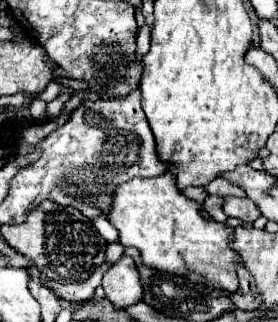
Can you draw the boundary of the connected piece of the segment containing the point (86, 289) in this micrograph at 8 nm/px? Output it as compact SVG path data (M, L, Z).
M30 263L30 269L38 271L38 279L40 279L40 283L46 285L46 287L50 287L58 297L62 297L62 299L66 299L66 301L86 301L86 299L92 297L94 289L100 285L102 275L104 275L106 269L108 269L108 263L100 265L100 271L92 273L92 277L88 277L84 283L70 283L70 285L60 285L58 281L48 281L46 275L40 273L40 269L36 269L34 263Z

